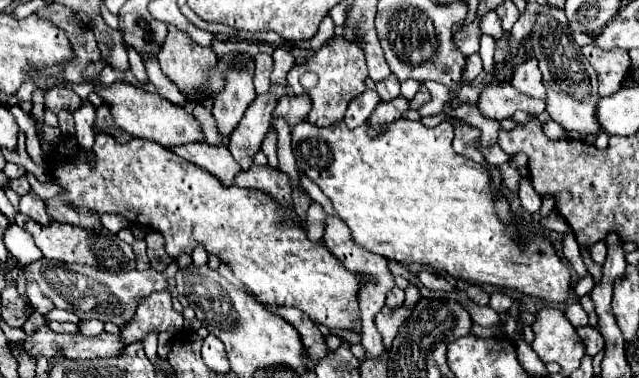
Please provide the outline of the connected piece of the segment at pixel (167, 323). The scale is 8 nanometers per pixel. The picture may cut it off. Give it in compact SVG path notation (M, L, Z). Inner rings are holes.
M169 291L147 295L139 301L133 319L119 331L121 343L143 341L149 333L177 333L183 329L183 315L173 309Z

